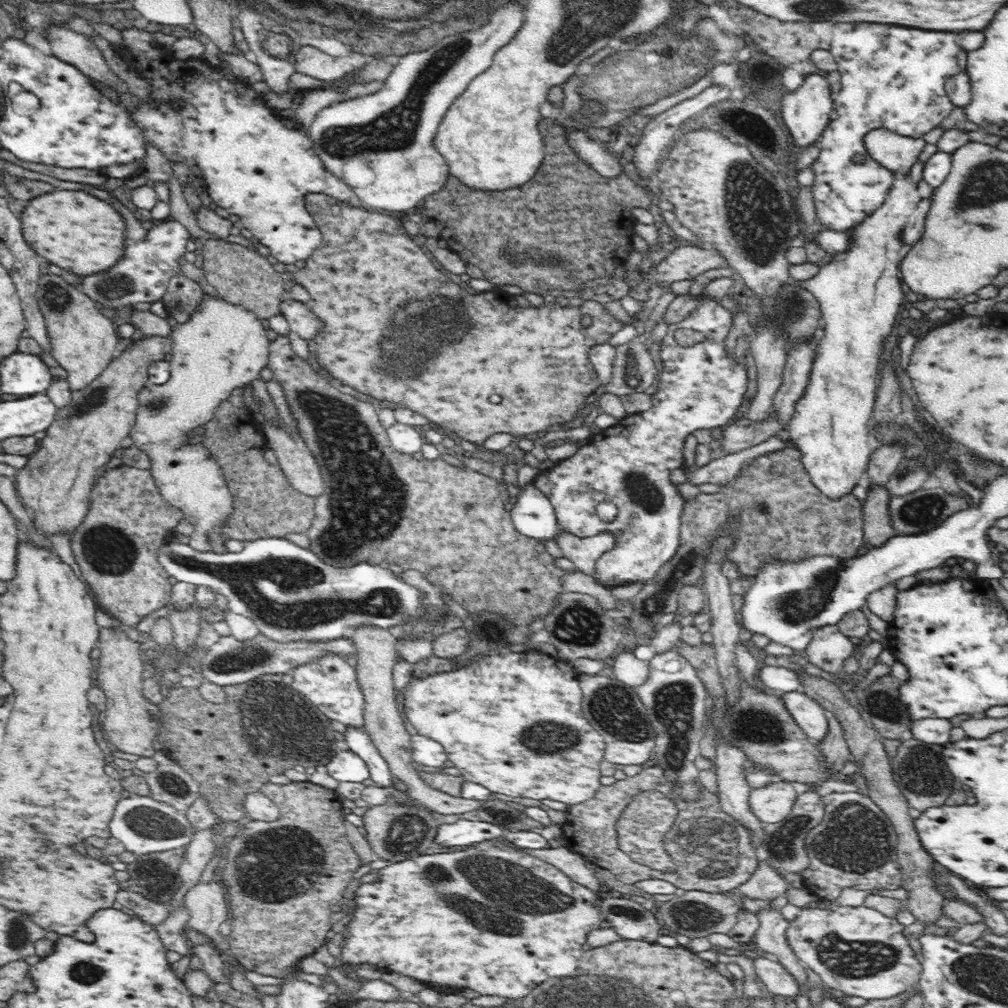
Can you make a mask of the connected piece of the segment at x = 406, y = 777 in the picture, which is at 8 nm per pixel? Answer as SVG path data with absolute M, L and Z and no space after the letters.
M374 625L354 627L349 636L356 647L356 654L352 662L358 677L358 685L365 700L364 727L379 753L388 763L394 778L401 780L406 785L406 793L418 804L424 805L426 810L438 815L461 815L464 812L480 808L484 802L470 800L462 796L452 796L448 792L436 790L420 778L417 769L419 764L413 759L411 753L411 735L404 727L402 713L398 710L396 694L394 693L392 668L394 668L398 659L398 640L392 636L389 629L375 627Z

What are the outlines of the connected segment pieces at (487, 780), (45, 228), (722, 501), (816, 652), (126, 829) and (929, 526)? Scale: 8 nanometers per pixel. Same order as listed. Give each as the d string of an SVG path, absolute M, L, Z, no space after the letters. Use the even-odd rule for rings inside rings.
M542 651L500 652L486 655L461 669L412 678L402 690L403 712L418 733L444 747L447 759L459 768L465 781L512 798L558 800L573 807L594 798L602 786L600 762L606 750L604 737L582 714L580 675L568 660Z
M52 190L25 202L25 207L21 215L23 237L52 264L83 277L108 270L121 260L126 228L111 203L80 190Z
M790 448L756 457L748 465L744 465L738 476L722 487L720 492L714 494L698 492L694 498L684 499L682 522L694 526L695 530L688 532L682 530L676 555L662 565L654 578L645 581L639 593L632 598L632 615L627 626L634 630L637 637L648 634L652 627L660 624L664 614L682 611L678 603L680 588L684 585L700 584L703 576L702 566L710 556L714 540L722 534L735 536L735 544L729 549L725 560L735 562L740 575L752 578L758 574L760 566L768 561L802 561L821 555L834 557L840 561L856 557L858 549L863 546L862 503L853 492L839 499L830 499L823 495L818 488L815 488L801 459L802 454ZM730 517L734 517L734 522L729 522Z
M837 625L819 628L805 649L806 660L829 673L843 671L846 658L854 655L855 644L842 634Z
M145 795L119 800L108 826L111 836L118 838L125 850L136 856L186 848L195 833L184 812Z
M930 488L930 490L916 490L901 497L892 497L888 502L888 513L898 536L916 536L938 528L949 516L967 509L968 506L971 506L971 502L968 502L966 496L950 494L942 488Z

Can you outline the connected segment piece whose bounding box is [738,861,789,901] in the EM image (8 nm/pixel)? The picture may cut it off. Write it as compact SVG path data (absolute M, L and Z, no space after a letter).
M763 861L759 862L750 880L738 887L738 890L749 899L772 901L784 894L788 886L788 880Z

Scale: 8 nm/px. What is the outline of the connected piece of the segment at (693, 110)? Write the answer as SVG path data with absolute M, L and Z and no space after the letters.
M712 84L695 97L683 100L659 115L654 116L644 127L633 154L633 163L635 164L635 169L639 176L641 176L641 178L652 178L652 176L656 175L656 162L660 160L660 156L666 149L666 146L672 142L672 138L675 136L673 129L678 128L679 124L684 122L684 120L698 115L704 108L712 106L716 104L716 102L720 102L720 100L726 100L726 98L729 97L730 89L728 89L728 87Z

